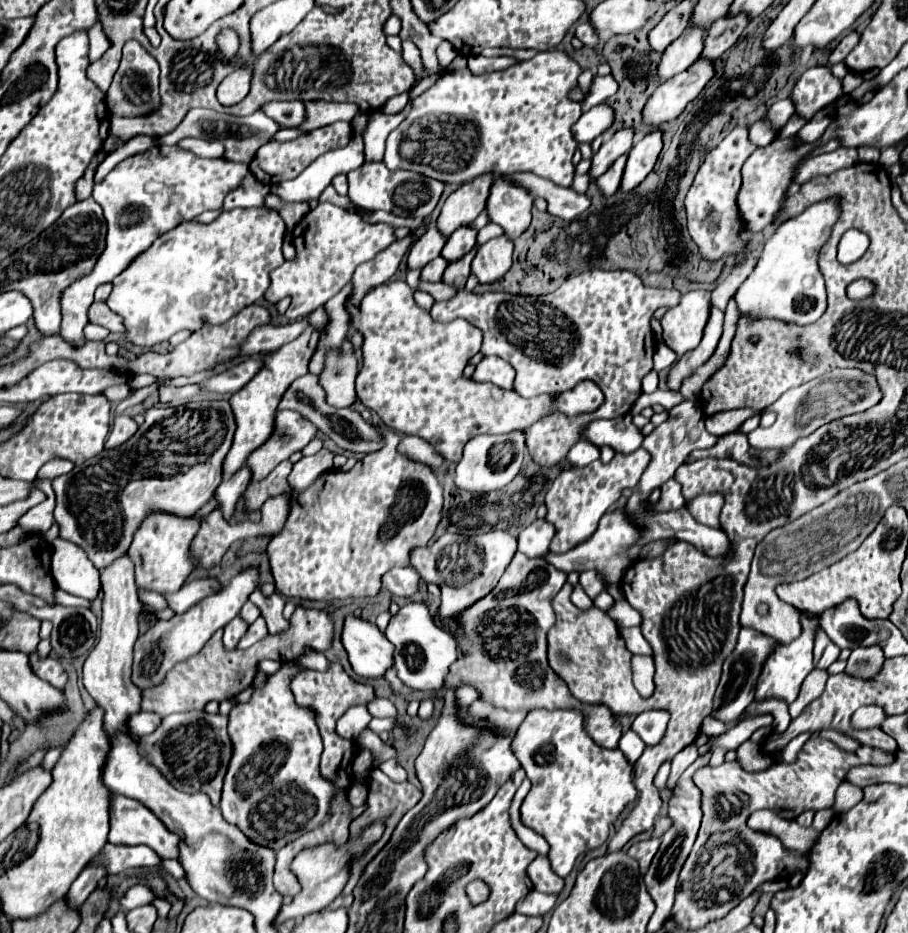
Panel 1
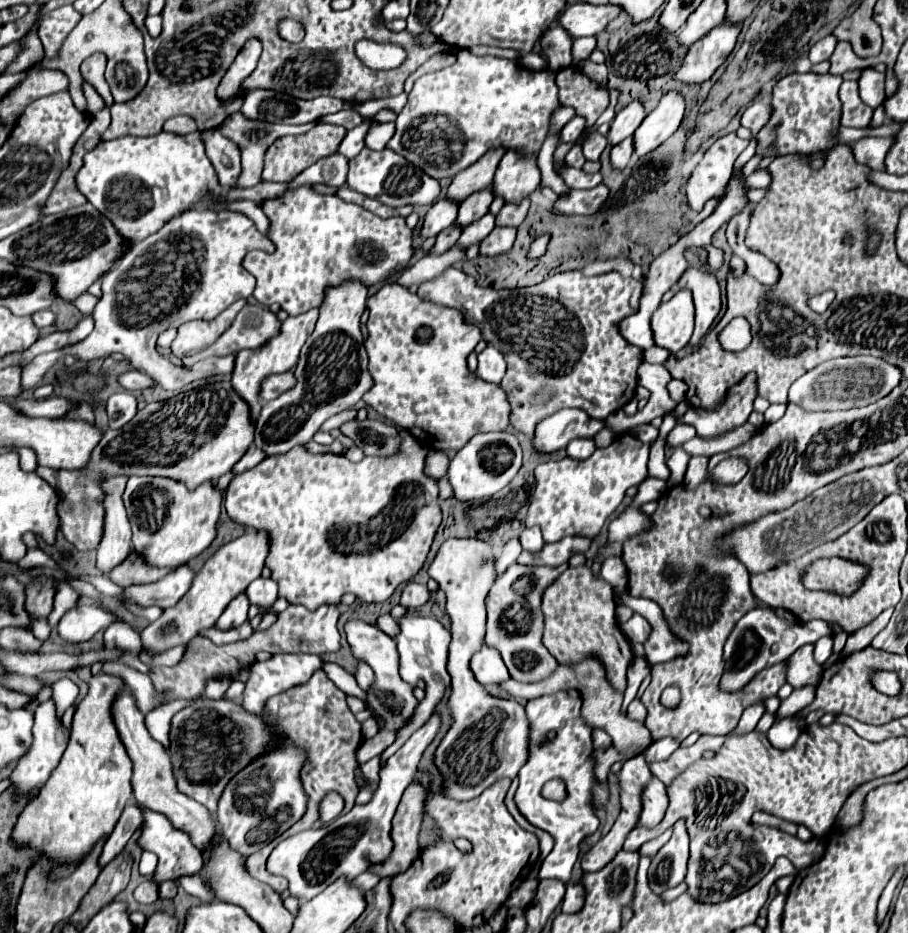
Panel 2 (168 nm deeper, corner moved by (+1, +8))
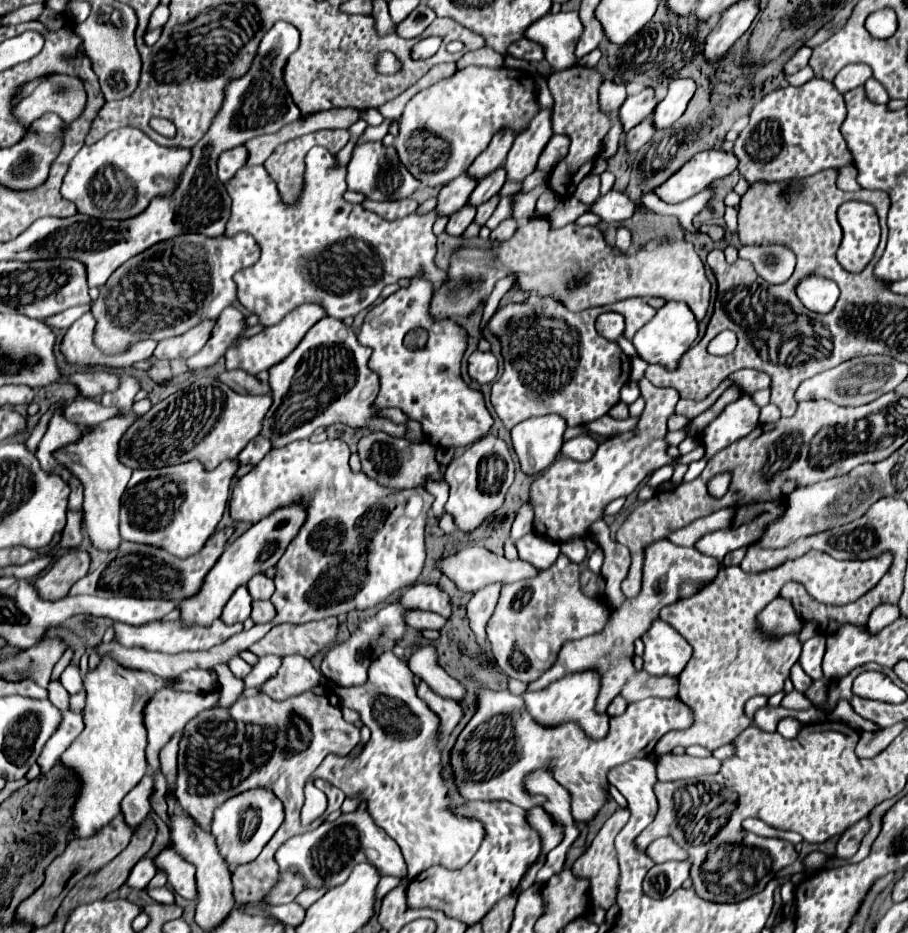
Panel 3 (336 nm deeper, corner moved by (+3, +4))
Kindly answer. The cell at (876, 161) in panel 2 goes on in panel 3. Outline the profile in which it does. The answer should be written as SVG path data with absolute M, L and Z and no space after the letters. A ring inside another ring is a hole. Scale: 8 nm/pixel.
M810 79L800 87L784 87L762 97L752 113L748 127L734 143L734 153L740 159L740 173L754 181L784 181L794 177L810 177L830 167L852 165L852 153L840 133L846 117L842 93L830 83Z

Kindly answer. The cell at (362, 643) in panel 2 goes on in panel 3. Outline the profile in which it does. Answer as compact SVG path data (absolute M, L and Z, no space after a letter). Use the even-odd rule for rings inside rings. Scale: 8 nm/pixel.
M392 651L382 653L380 657L372 661L368 669L368 681L360 687L338 691L338 697L342 705L346 703L346 707L356 709L360 713L364 725L372 731L372 737L358 757L328 755L322 761L322 765L316 769L316 775L340 787L346 795L360 793L362 799L368 801L368 809L374 821L400 845L410 877L416 877L418 873L422 873L424 869L432 865L444 865L448 869L464 867L474 857L476 849L480 847L484 831L478 821L462 819L462 817L448 813L450 799L446 799L448 789L440 775L440 747L436 741L436 731L438 731L440 721L428 709L428 705L418 699L416 685L414 685L414 679L406 661L398 659Z

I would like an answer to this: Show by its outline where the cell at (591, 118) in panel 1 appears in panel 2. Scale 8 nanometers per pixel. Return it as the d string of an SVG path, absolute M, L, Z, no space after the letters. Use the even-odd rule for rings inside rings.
M574 117L560 131L560 141L562 143L574 143L582 135L582 131L584 131L584 119L582 117Z

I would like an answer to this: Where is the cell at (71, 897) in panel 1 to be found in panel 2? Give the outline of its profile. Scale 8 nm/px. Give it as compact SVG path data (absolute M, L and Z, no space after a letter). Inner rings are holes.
M138 803L126 805L122 817L118 819L114 831L110 833L110 837L108 837L106 845L104 845L104 851L102 851L100 861L98 861L100 867L108 865L110 859L114 859L124 849L124 845L140 829L140 825L142 825L142 807Z

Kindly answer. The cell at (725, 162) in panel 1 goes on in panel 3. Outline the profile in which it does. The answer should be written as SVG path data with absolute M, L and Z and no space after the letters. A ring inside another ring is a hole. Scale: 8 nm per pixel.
M710 149L696 153L680 171L676 171L654 193L666 203L682 203L706 189L712 181L724 179L738 167L734 151Z

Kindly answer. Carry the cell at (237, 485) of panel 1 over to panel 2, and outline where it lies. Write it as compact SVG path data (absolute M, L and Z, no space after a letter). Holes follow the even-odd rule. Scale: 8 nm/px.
M250 445L250 449L242 455L242 459L234 465L234 473L242 473L242 471L246 471L246 469L252 469L252 467L256 467L262 459L266 457L266 453L262 453L262 449L258 449L256 445Z

